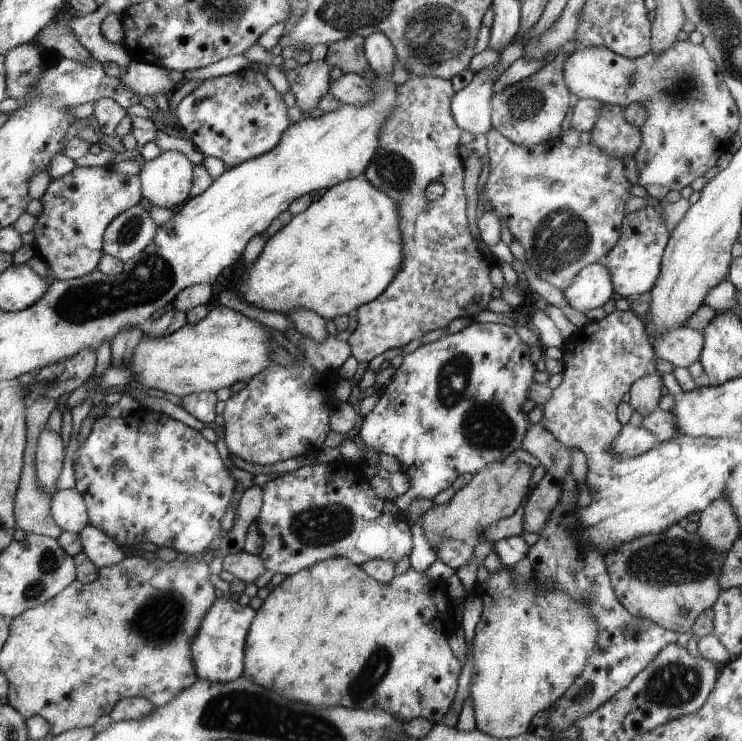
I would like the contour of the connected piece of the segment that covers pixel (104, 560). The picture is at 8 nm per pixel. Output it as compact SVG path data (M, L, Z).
M91 524L86 525L78 533L78 538L80 538L82 551L100 569L119 563L125 557L124 547L118 545L112 537Z

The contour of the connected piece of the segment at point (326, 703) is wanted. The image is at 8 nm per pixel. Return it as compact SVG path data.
M334 557L326 561L317 562L307 569L299 570L298 573L287 575L287 577L277 586L270 586L268 596L263 599L263 604L256 611L255 618L251 622L250 632L247 636L247 650L244 657L246 666L244 676L252 679L255 683L270 690L276 690L290 700L314 705L315 707L346 707L347 709L382 709L398 717L400 721L410 721L413 718L426 718L434 725L442 722L444 714L450 710L456 686L458 686L458 676L460 676L460 660L452 654L448 638L456 626L454 616L452 616L452 604L450 596L446 594L445 580L433 580L425 573L414 570L412 567L401 575L394 575L389 583L378 582L371 575L366 574L360 565L354 565L346 557Z

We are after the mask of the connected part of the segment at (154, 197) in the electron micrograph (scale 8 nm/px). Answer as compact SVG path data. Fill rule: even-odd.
M167 151L145 162L139 172L143 196L151 204L170 208L188 200L194 180L195 165L186 155Z

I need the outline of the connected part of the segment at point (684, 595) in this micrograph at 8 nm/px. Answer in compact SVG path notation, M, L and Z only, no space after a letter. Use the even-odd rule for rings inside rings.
M681 523L672 525L664 533L645 535L615 547L612 551L608 551L605 562L615 594L633 617L650 619L666 630L681 635L690 633L696 617L718 600L722 592L719 576L723 572L725 556L709 545L698 533L686 531L684 523Z

